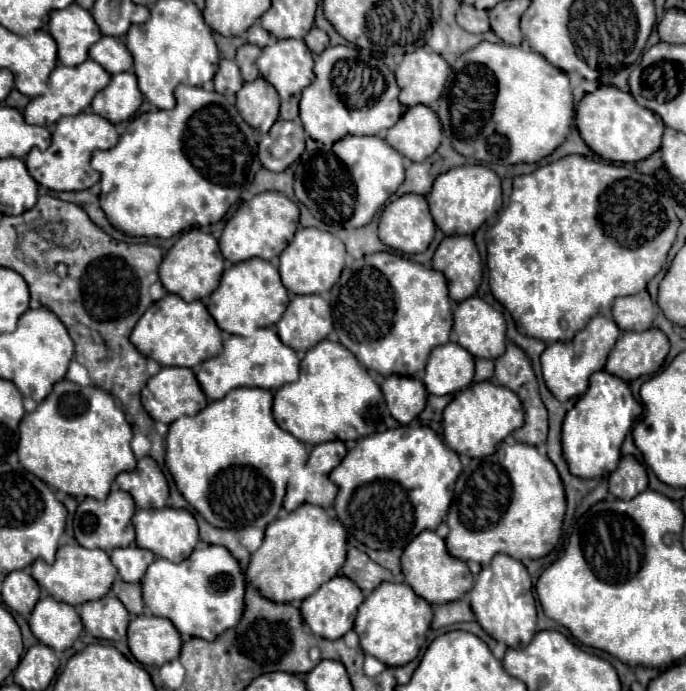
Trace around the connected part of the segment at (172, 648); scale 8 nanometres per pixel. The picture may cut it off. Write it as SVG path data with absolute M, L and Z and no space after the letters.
M140 614L128 624L128 648L144 666L162 666L180 656L182 638L168 618Z

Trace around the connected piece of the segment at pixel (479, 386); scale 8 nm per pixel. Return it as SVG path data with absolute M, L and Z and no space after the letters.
M474 382L468 388L460 390L444 408L442 416L444 442L458 454L466 454L470 458L494 454L496 446L522 424L524 408L520 406L520 398L516 398L512 390L494 382Z

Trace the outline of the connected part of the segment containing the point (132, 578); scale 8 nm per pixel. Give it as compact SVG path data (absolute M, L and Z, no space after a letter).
M130 544L126 548L112 550L110 560L118 568L118 574L124 582L140 582L146 568L154 560L154 554L150 550L138 548L136 544Z

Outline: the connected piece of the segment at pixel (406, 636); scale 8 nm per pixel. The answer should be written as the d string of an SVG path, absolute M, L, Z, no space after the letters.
M382 582L358 608L354 632L360 636L360 648L366 654L378 658L388 666L404 666L418 656L430 622L432 606L424 602L424 598L416 596L408 584Z

